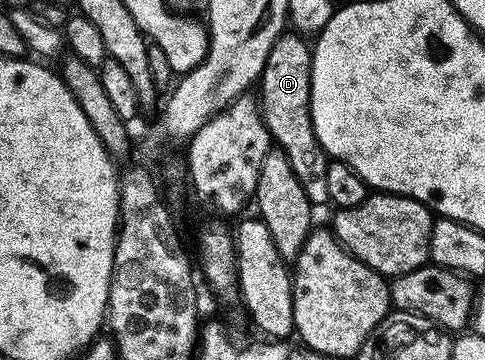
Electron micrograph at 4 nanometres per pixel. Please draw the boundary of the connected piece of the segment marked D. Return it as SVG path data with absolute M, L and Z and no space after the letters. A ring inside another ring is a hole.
M283 32L271 44L271 52L267 56L267 64L259 79L261 94L259 105L261 119L267 128L270 139L276 149L287 156L295 176L303 184L310 202L314 207L321 208L329 202L327 196L327 168L331 161L325 149L313 131L311 116L311 72L313 71L313 51L310 43L296 32ZM306 42L306 43L305 43Z

